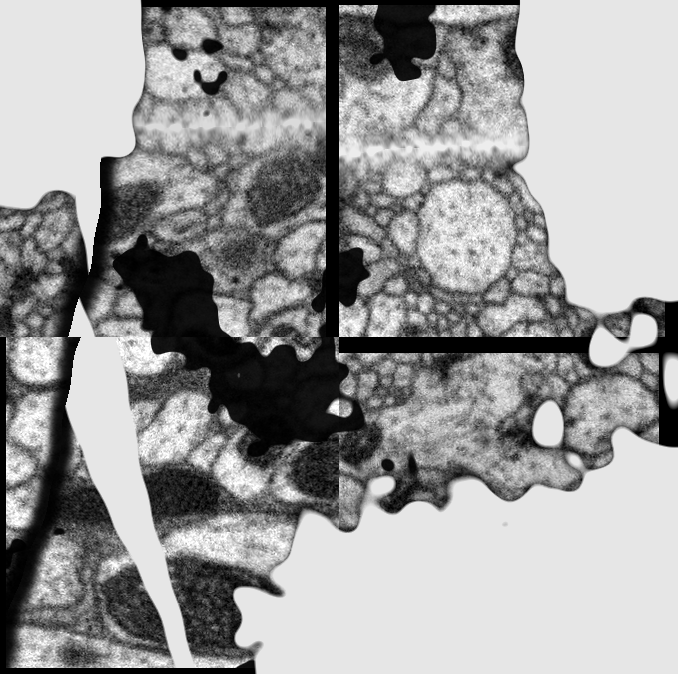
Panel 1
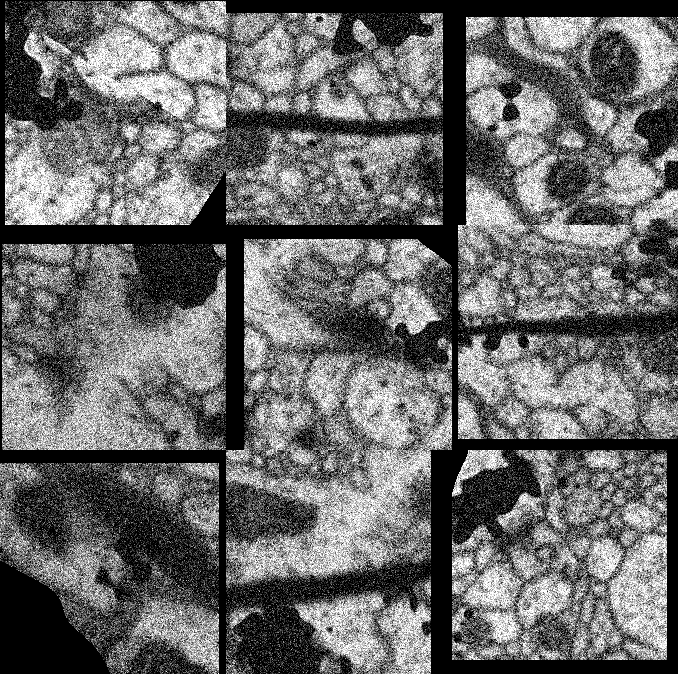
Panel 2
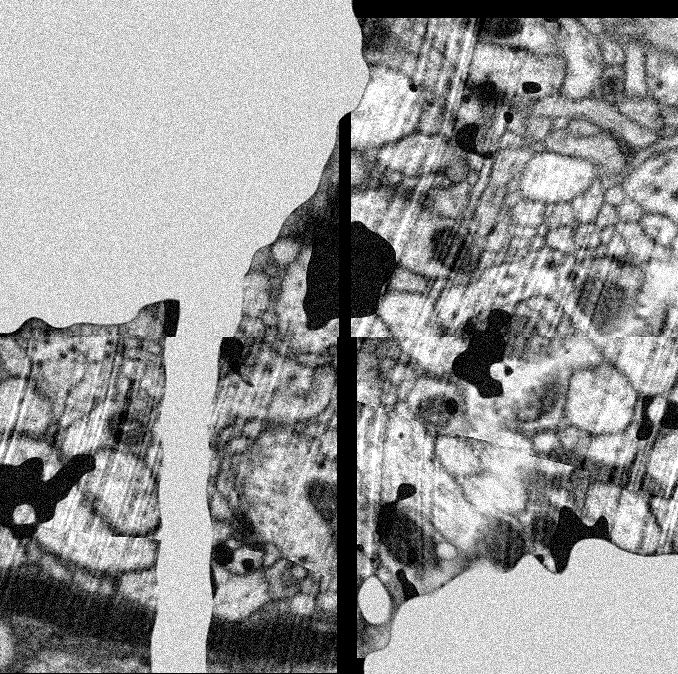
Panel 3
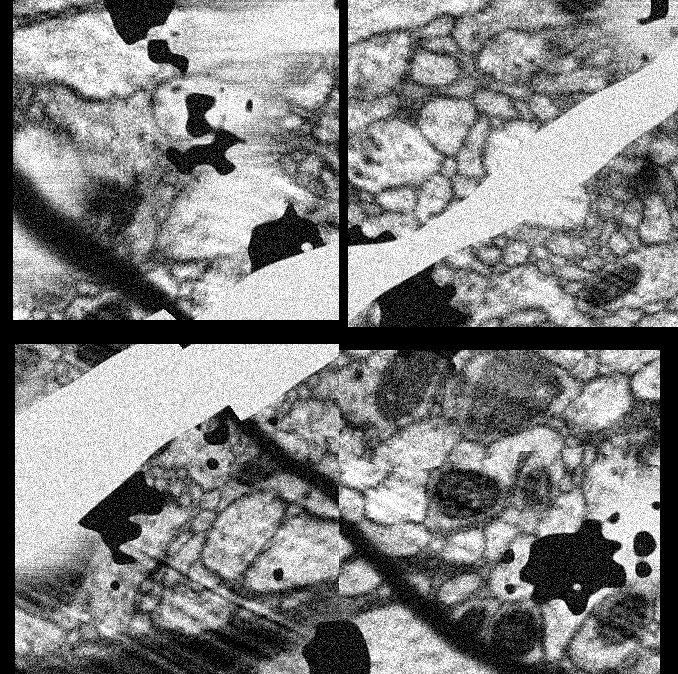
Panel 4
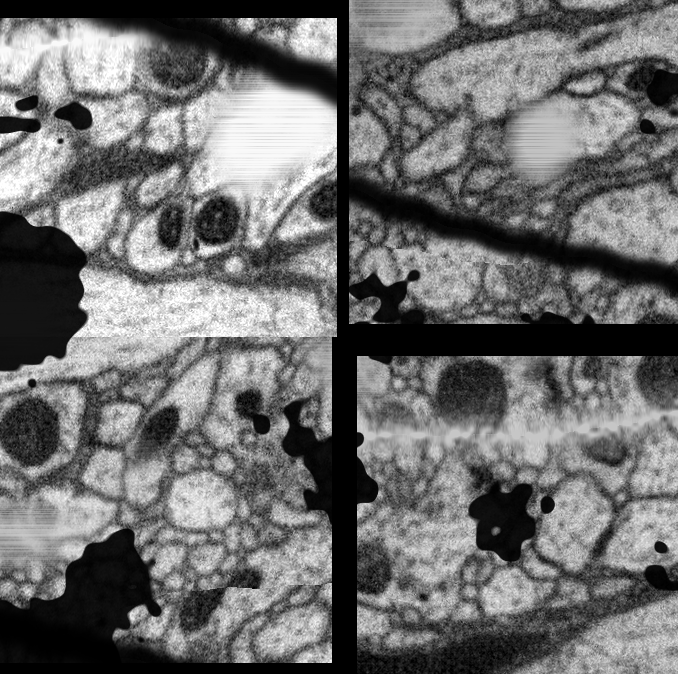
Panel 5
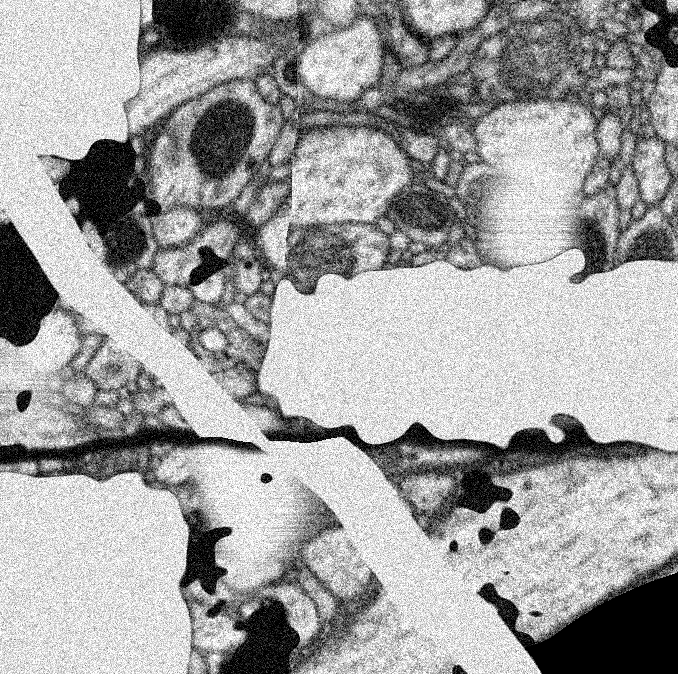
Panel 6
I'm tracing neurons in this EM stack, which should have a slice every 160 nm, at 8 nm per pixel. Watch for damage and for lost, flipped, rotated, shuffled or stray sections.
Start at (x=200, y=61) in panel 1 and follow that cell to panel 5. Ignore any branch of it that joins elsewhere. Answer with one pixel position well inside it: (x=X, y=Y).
(x=200, y=502)

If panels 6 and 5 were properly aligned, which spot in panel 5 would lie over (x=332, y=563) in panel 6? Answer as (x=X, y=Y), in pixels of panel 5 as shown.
(x=87, y=231)

